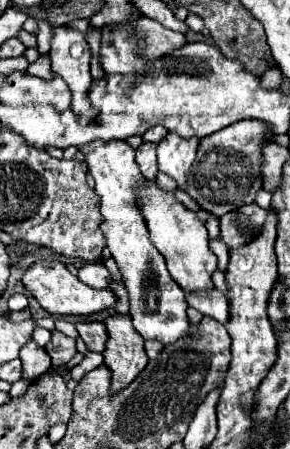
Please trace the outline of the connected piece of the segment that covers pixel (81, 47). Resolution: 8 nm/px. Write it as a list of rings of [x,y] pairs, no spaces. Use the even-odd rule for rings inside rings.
[[[57,26],[51,40],[51,70],[59,74],[73,92],[73,110],[81,114],[81,122],[91,122],[95,118],[95,108],[87,98],[91,84],[89,74],[89,44],[85,36],[67,26]]]

